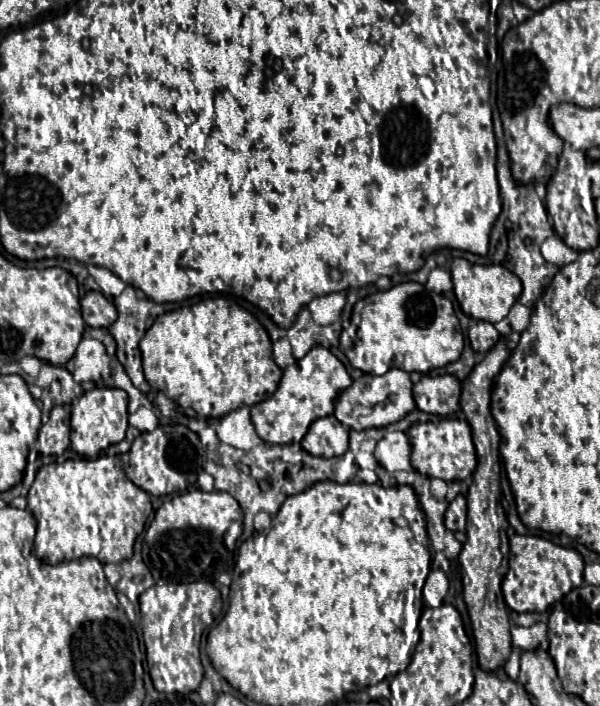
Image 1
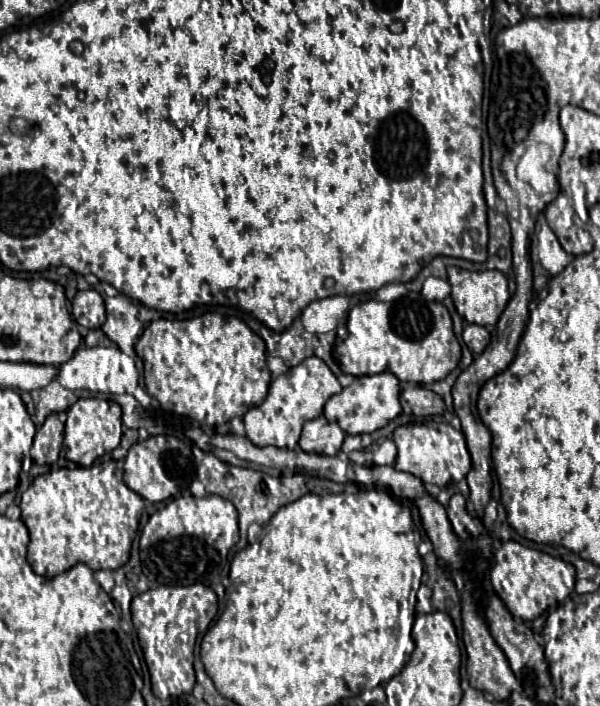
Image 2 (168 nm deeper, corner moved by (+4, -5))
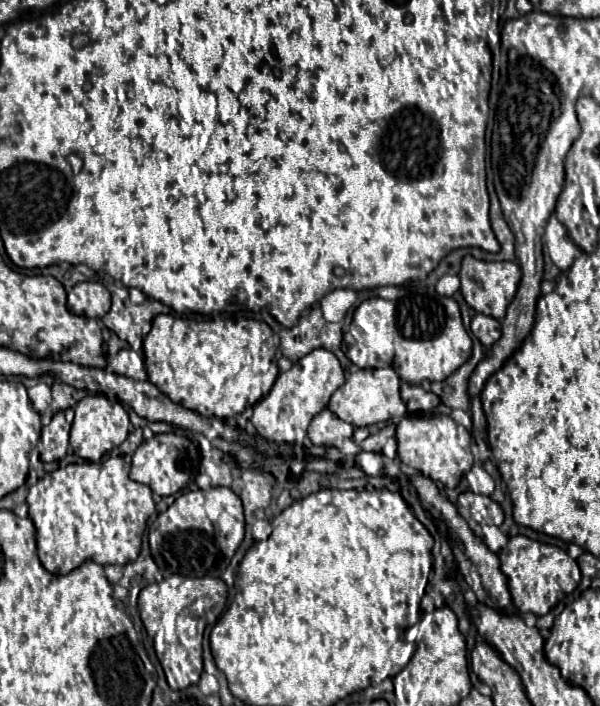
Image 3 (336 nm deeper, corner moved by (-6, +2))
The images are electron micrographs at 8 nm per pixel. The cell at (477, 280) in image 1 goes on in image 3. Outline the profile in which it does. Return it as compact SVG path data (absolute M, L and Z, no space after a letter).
M472 255L462 259L460 269L460 292L466 303L482 315L490 315L494 319L502 319L506 315L506 307L516 295L520 283L520 267L514 261L478 261Z

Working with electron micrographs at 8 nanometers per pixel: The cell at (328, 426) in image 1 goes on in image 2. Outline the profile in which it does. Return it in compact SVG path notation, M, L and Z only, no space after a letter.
M320 416L320 418L308 420L308 424L304 424L304 430L302 430L298 446L306 454L336 456L340 452L344 436L346 434L336 424L328 422L324 416Z

